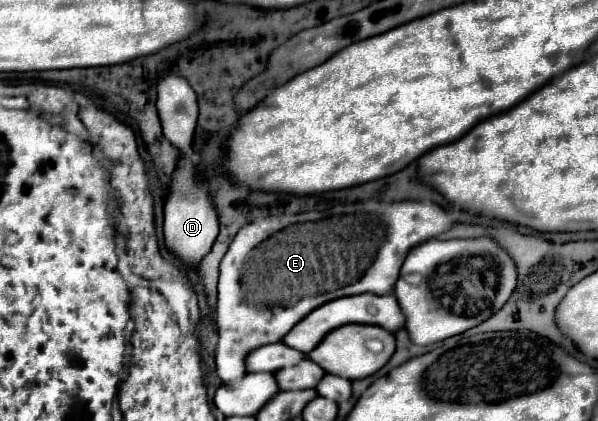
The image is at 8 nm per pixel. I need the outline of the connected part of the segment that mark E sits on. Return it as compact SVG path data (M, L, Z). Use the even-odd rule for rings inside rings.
M363 198L359 202L337 204L323 212L313 210L303 214L267 216L263 220L255 220L243 226L237 232L235 240L231 242L225 258L221 260L219 298L217 298L219 344L215 354L219 378L223 382L243 378L247 374L245 356L249 356L253 348L281 342L297 322L301 322L309 312L313 312L317 306L323 306L325 302L331 302L343 296L365 294L365 292L379 294L379 296L391 294L407 252L421 242L437 238L439 234L447 232L455 224L457 224L455 216L433 202L425 202L425 200L385 202L377 198Z

